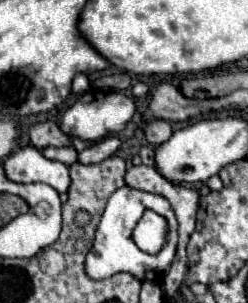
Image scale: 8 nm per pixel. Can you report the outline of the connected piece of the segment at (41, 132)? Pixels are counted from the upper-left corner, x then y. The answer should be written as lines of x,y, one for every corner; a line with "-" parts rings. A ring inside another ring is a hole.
51,120
31,124
29,138
31,138
33,146
89,146
83,140
73,140
73,138
65,136
59,130
59,126
55,122
51,122

